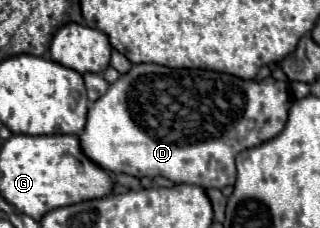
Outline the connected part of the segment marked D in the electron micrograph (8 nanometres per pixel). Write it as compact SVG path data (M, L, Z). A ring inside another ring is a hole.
M134 65L130 73L110 85L110 89L92 105L84 133L80 135L84 153L110 173L128 173L134 177L166 177L174 183L216 187L234 185L234 159L242 149L250 149L276 137L286 125L290 93L286 81L266 77L262 81L244 81L228 73L202 69L170 69L164 65Z

